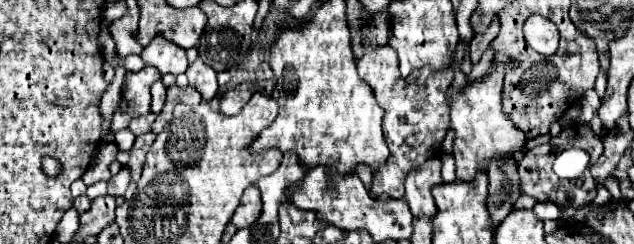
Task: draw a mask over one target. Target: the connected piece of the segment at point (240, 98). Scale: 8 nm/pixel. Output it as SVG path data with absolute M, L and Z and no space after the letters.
M244 82L238 84L236 88L228 90L222 98L220 98L220 112L222 114L238 114L242 110L242 106L250 100L250 96L256 92L256 84L254 82Z

